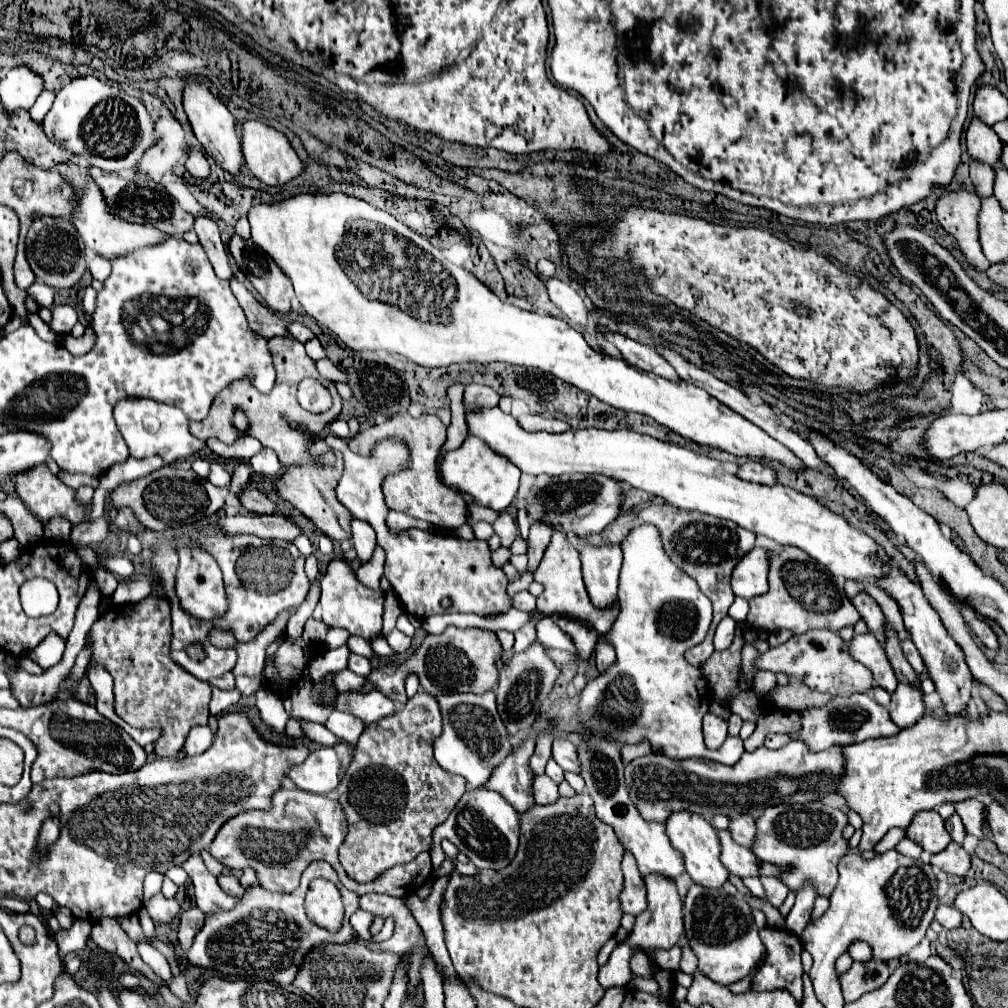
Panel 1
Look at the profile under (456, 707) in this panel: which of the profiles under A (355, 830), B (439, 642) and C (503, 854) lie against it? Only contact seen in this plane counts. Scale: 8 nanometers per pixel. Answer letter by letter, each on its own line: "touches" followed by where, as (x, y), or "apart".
A: touches (433, 748)
B: touches (465, 692)
C: touches (476, 788)

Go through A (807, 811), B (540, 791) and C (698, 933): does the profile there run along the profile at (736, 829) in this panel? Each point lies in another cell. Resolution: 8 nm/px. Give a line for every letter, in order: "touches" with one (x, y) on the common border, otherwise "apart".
A: touches (756, 832)
B: apart
C: apart

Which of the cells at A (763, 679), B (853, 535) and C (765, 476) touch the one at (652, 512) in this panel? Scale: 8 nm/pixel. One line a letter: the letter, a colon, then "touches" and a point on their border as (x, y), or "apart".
A: apart
B: touches (709, 515)
C: apart

